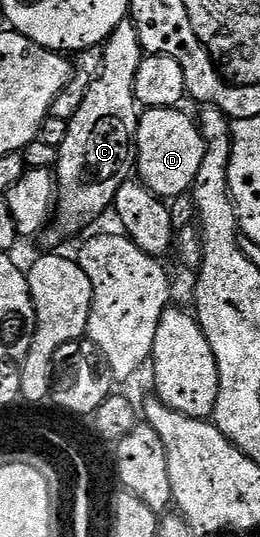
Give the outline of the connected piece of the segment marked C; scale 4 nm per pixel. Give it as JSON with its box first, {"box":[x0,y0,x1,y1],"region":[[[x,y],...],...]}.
{"box":[53,20,145,237],"region":[[[131,20],[121,24],[103,42],[103,62],[93,87],[85,91],[85,103],[67,123],[65,143],[59,148],[59,158],[53,166],[57,182],[57,212],[53,217],[53,229],[63,237],[79,233],[94,217],[110,210],[117,191],[128,180],[133,169],[133,146],[139,126],[140,110],[135,99],[137,67],[145,56],[137,27]]]}

